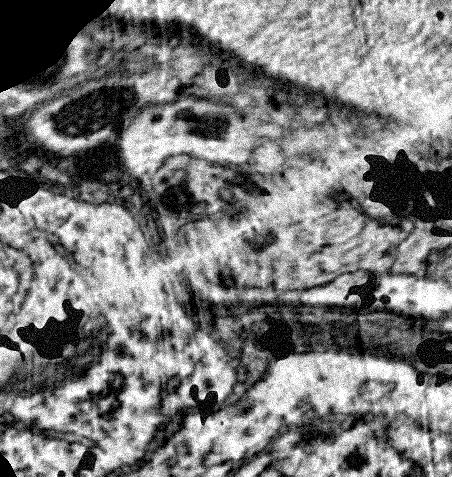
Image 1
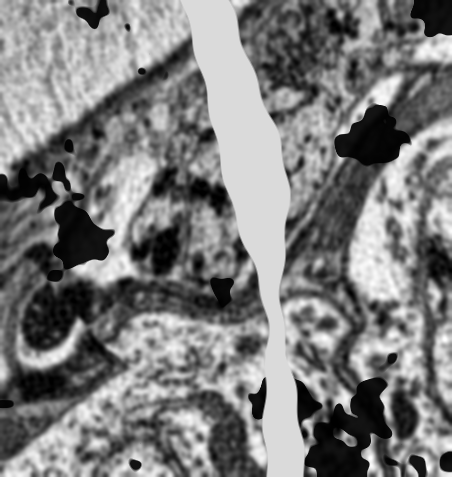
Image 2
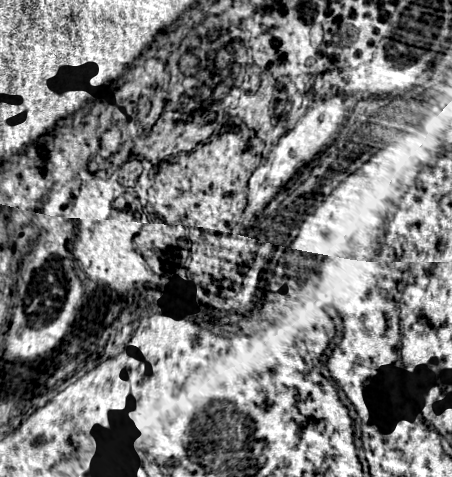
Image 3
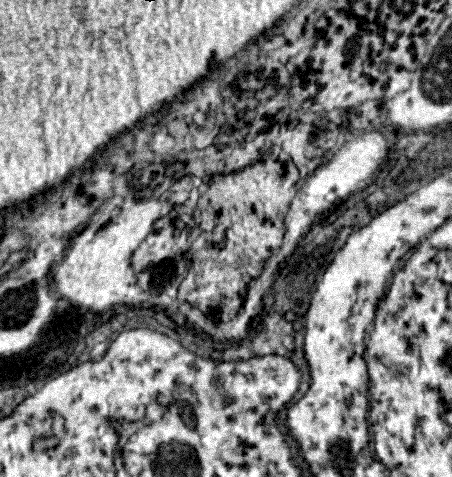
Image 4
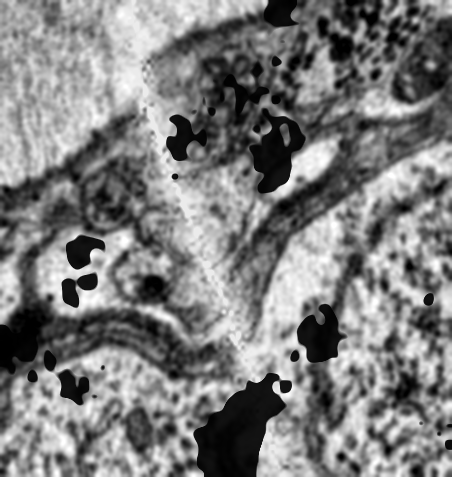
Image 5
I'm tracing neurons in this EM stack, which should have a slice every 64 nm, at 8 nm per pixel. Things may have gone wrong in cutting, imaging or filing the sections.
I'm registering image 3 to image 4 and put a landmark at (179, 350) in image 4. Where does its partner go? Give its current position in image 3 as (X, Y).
(195, 335)

